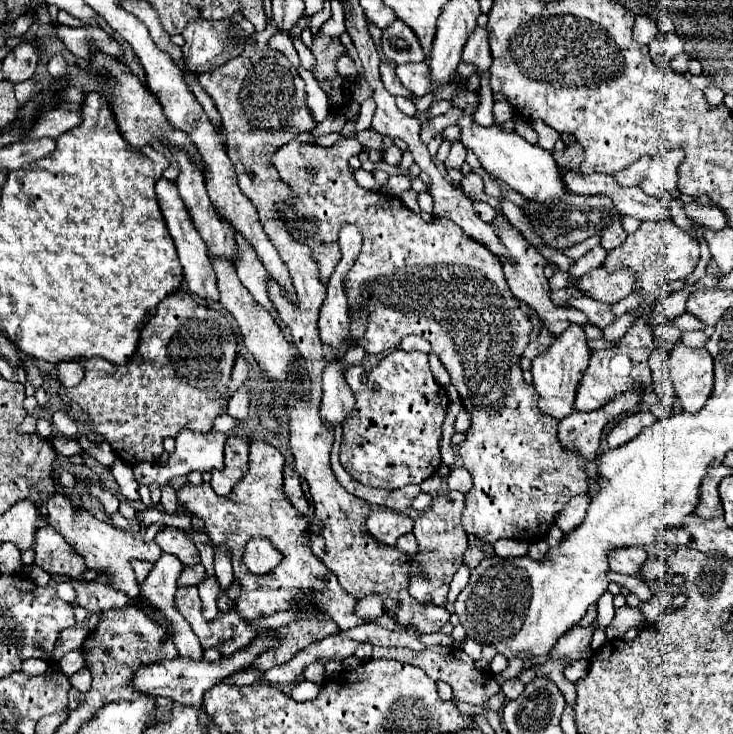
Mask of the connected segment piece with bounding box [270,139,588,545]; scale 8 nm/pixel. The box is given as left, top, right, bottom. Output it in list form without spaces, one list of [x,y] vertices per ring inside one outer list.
[[[294,139],[274,151],[270,163],[278,171],[280,179],[290,187],[290,201],[278,203],[278,215],[286,219],[290,235],[294,235],[298,243],[312,249],[314,261],[318,263],[318,279],[322,279],[324,285],[330,281],[338,259],[342,257],[338,251],[340,227],[344,223],[358,227],[362,233],[360,255],[344,279],[348,303],[358,303],[358,299],[362,299],[368,309],[366,335],[358,339],[358,345],[366,351],[366,355],[380,355],[398,347],[406,335],[426,339],[450,373],[450,383],[456,387],[462,405],[470,413],[472,425],[458,449],[462,465],[474,479],[474,487],[466,493],[466,507],[462,511],[464,531],[490,545],[498,539],[520,539],[528,543],[542,541],[552,527],[554,517],[570,501],[570,497],[588,489],[584,459],[560,447],[558,421],[540,415],[536,407],[538,393],[532,391],[532,387],[522,387],[524,381],[518,367],[520,355],[528,343],[540,335],[542,321],[530,305],[514,299],[500,259],[490,255],[490,251],[486,251],[480,243],[466,237],[456,223],[440,217],[426,223],[420,215],[406,209],[398,197],[362,189],[354,179],[354,169],[348,165],[348,159],[360,155],[362,151],[364,147],[358,139],[340,139],[332,147],[298,143]]]

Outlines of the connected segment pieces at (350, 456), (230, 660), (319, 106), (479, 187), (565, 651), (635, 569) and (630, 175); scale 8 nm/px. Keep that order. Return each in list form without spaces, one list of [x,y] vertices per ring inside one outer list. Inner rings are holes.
[[[394,349],[366,375],[360,365],[346,371],[356,407],[344,423],[340,463],[362,485],[388,491],[422,483],[440,467],[440,435],[448,409],[448,395],[430,373],[428,357],[420,351]]]
[[[260,631],[258,639],[254,643],[250,643],[248,647],[244,647],[242,651],[236,651],[230,657],[222,657],[218,661],[194,661],[194,659],[186,659],[186,657],[176,657],[176,659],[164,659],[160,663],[152,663],[146,667],[140,667],[134,673],[134,679],[130,683],[130,687],[134,687],[134,691],[144,693],[144,695],[162,696],[176,703],[184,703],[184,705],[192,705],[192,707],[200,707],[202,705],[202,695],[206,689],[210,689],[214,685],[214,679],[224,681],[226,677],[244,671],[246,667],[254,665],[256,657],[260,653],[266,653],[268,649],[274,649],[282,639],[282,633],[278,631]]]
[[[302,65],[298,67],[298,73],[300,73],[300,77],[304,79],[304,83],[306,83],[306,103],[310,105],[310,113],[314,115],[314,121],[316,123],[322,123],[326,117],[328,117],[328,97],[326,97],[326,93],[322,91],[322,87],[316,83],[316,79],[314,79],[314,75],[308,71],[308,69],[304,69]]]
[[[468,173],[460,183],[464,193],[482,193],[484,191],[484,179],[478,173]]]
[[[572,627],[570,631],[566,631],[566,635],[562,635],[558,639],[558,643],[552,649],[552,657],[566,657],[566,663],[576,661],[576,659],[586,659],[586,651],[590,649],[590,641],[592,641],[592,627]]]
[[[636,547],[618,549],[618,551],[610,553],[610,569],[620,575],[640,577],[640,569],[646,559],[648,559],[648,555],[644,549],[636,549]]]
[[[642,156],[638,161],[628,165],[626,169],[614,173],[614,179],[624,185],[624,187],[638,186],[642,180],[648,175],[649,168],[651,168],[652,158]]]

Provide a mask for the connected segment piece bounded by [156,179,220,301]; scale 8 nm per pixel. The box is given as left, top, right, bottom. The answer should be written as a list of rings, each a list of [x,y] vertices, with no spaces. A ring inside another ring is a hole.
[[[160,179],[158,185],[156,185],[156,195],[158,195],[158,201],[160,201],[160,209],[162,209],[162,215],[164,215],[164,221],[168,225],[168,231],[174,239],[174,245],[178,249],[178,259],[180,259],[180,265],[184,267],[184,279],[186,279],[186,285],[190,289],[190,293],[202,297],[202,299],[210,299],[210,301],[220,301],[218,299],[218,285],[216,285],[216,275],[214,275],[214,267],[208,259],[208,251],[206,251],[206,245],[204,241],[200,239],[198,231],[194,229],[192,225],[192,219],[186,211],[186,205],[182,205],[182,199],[178,195],[178,189],[174,183],[166,181],[166,179]]]

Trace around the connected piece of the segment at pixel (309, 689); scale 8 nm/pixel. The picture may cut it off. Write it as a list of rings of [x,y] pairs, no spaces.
[[[298,681],[294,689],[290,691],[290,697],[294,701],[310,701],[310,699],[316,699],[318,691],[320,691],[320,685],[310,683],[310,681]]]

